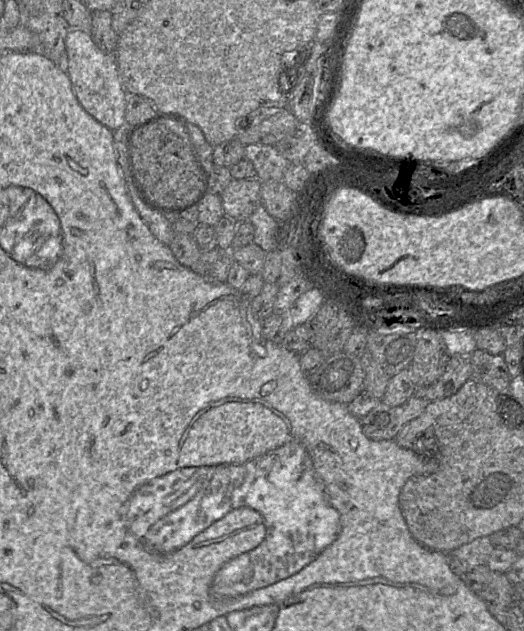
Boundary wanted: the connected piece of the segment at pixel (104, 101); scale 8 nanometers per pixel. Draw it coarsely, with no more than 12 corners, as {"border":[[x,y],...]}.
{"border":[[69,29],[68,75],[80,105],[112,131],[127,92],[115,55]]}

